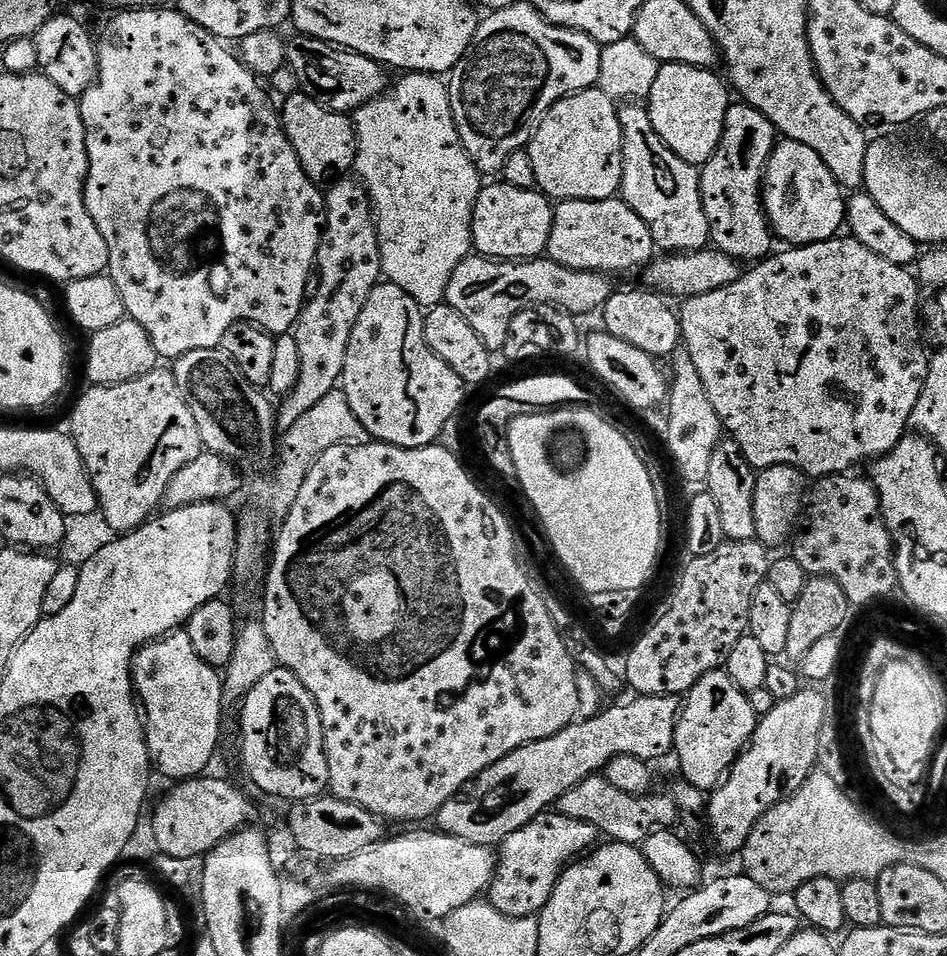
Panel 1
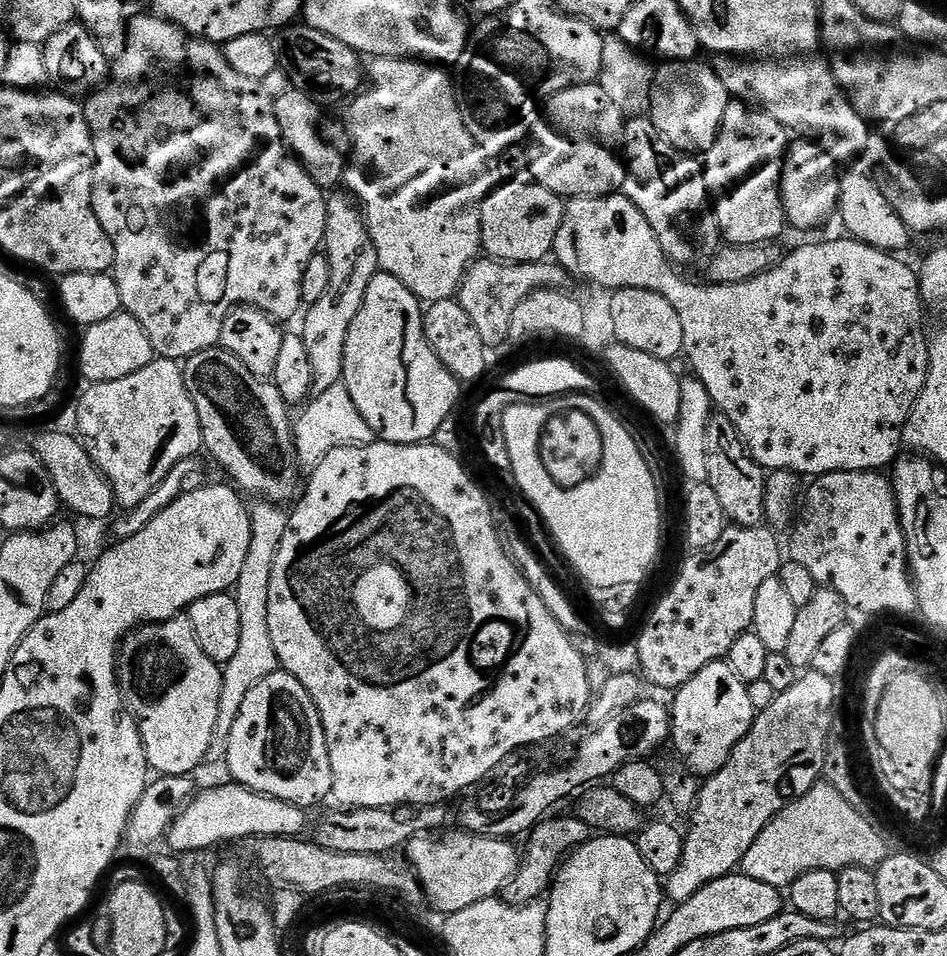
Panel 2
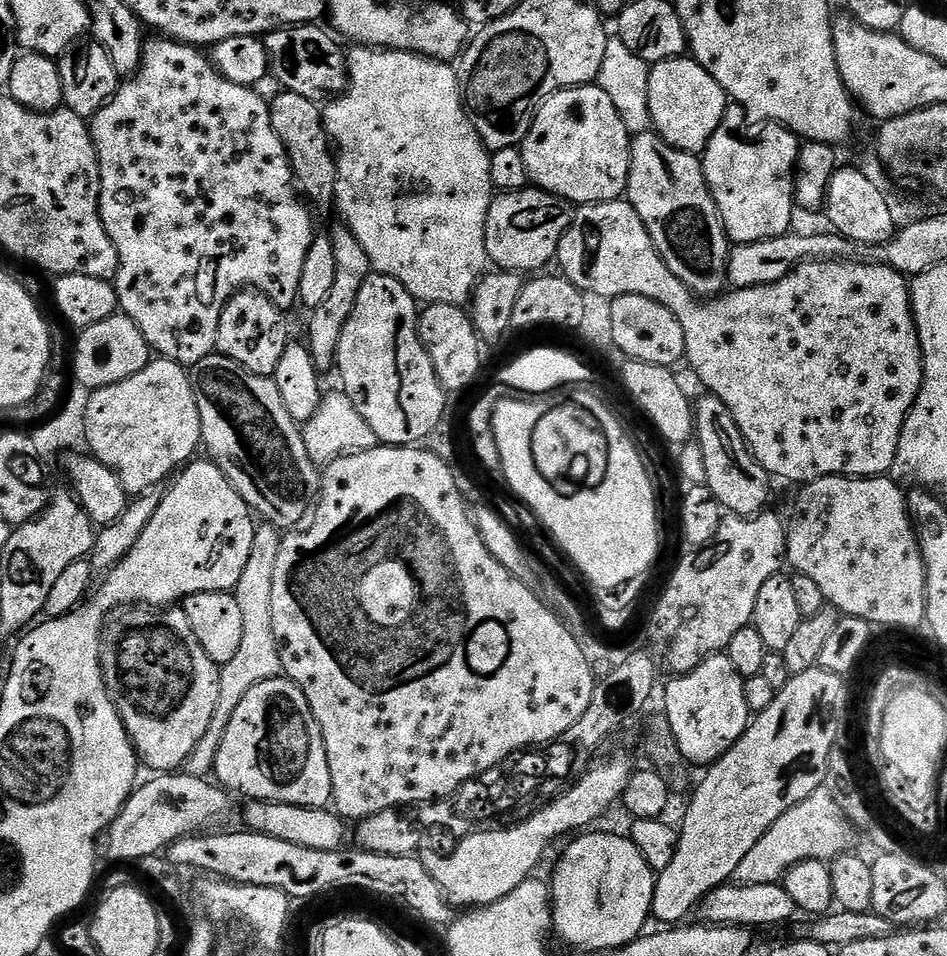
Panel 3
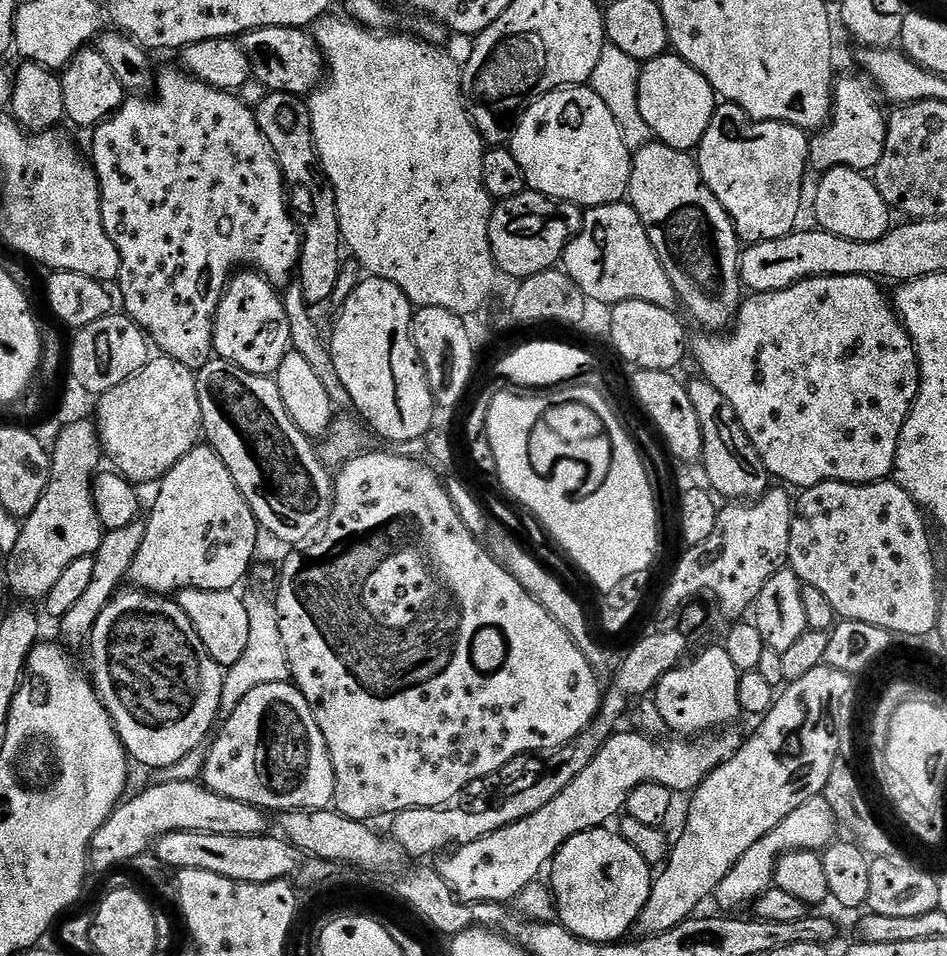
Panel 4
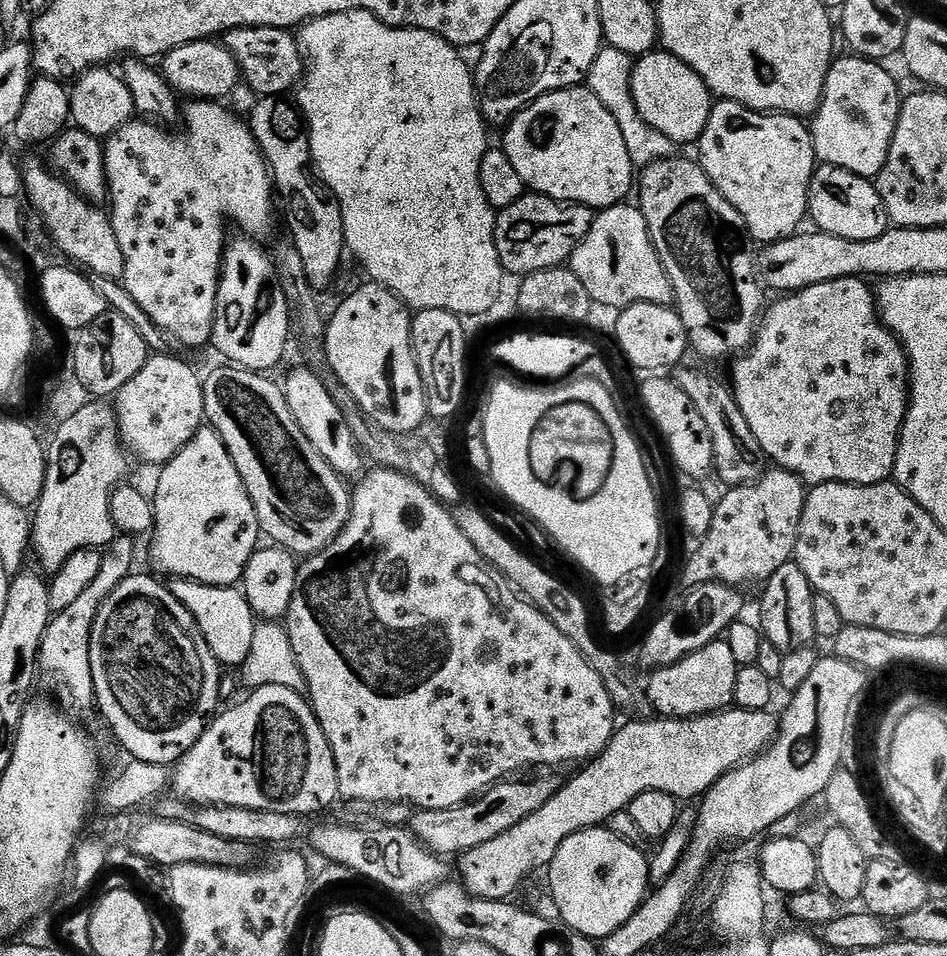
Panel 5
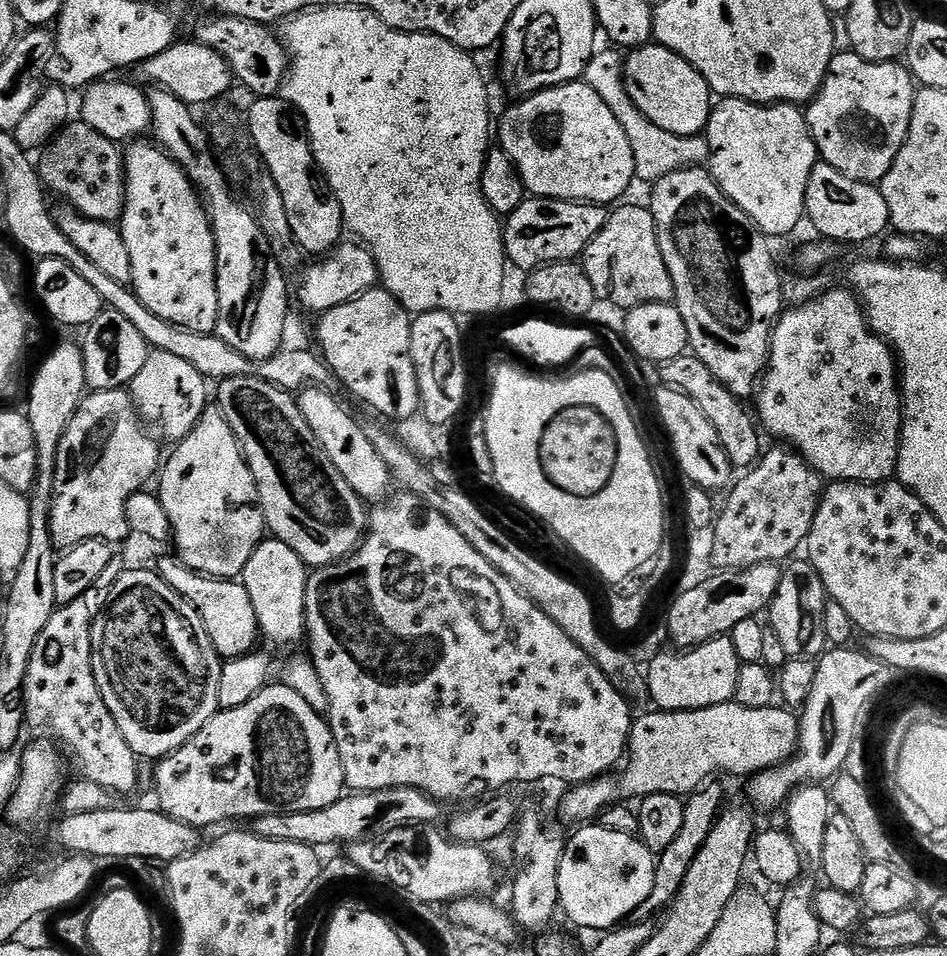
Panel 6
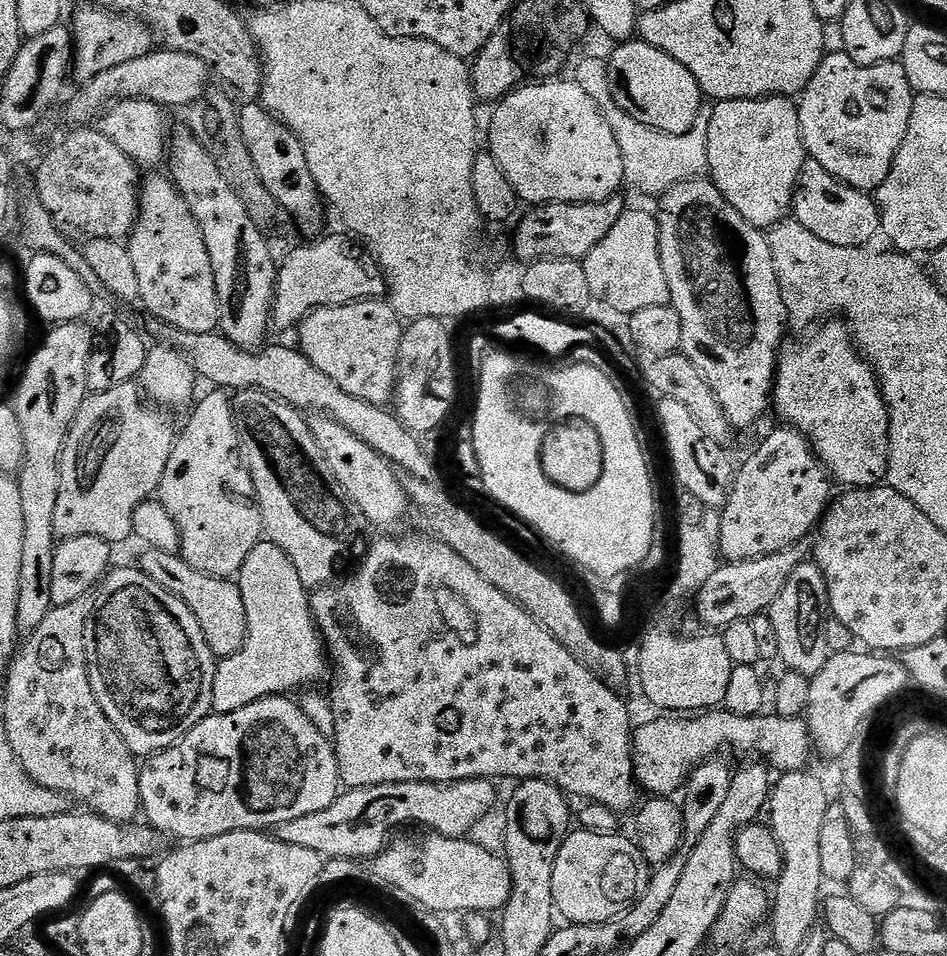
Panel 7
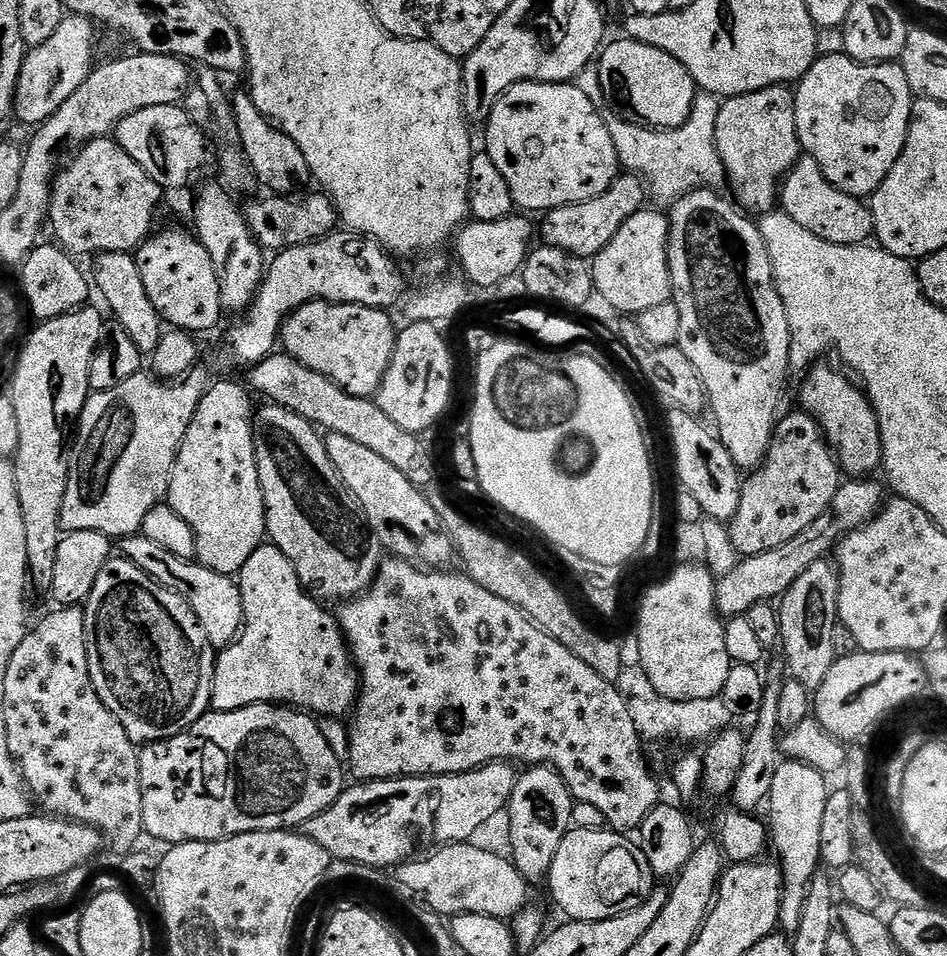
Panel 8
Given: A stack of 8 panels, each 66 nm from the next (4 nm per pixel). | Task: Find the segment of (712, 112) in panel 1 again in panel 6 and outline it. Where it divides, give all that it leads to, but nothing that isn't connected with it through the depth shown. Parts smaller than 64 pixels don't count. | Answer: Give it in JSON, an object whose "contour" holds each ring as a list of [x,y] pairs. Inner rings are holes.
{"contour":[[[649,42],[627,53],[624,61],[624,93],[650,123],[675,136],[698,136],[707,129],[714,107],[714,93],[706,78],[674,50]]]}

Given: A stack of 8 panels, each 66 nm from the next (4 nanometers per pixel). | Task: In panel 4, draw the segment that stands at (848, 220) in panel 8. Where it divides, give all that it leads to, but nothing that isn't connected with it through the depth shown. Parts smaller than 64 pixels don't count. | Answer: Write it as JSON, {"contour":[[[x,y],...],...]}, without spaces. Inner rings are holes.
{"contour":[[[831,168],[819,178],[816,220],[823,231],[838,234],[838,238],[850,238],[854,242],[874,242],[889,232],[893,213],[875,183],[865,173],[855,168]]]}

